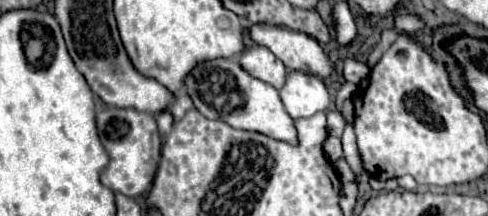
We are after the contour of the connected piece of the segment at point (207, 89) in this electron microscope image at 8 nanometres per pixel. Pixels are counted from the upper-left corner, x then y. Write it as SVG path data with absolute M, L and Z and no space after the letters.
M218 58L218 60L198 64L186 76L186 92L190 94L194 108L210 120L226 122L228 126L238 130L260 132L264 136L288 142L292 146L298 144L298 132L296 132L294 120L286 112L278 96L278 90L258 78L252 78L246 70L242 70L238 62Z

